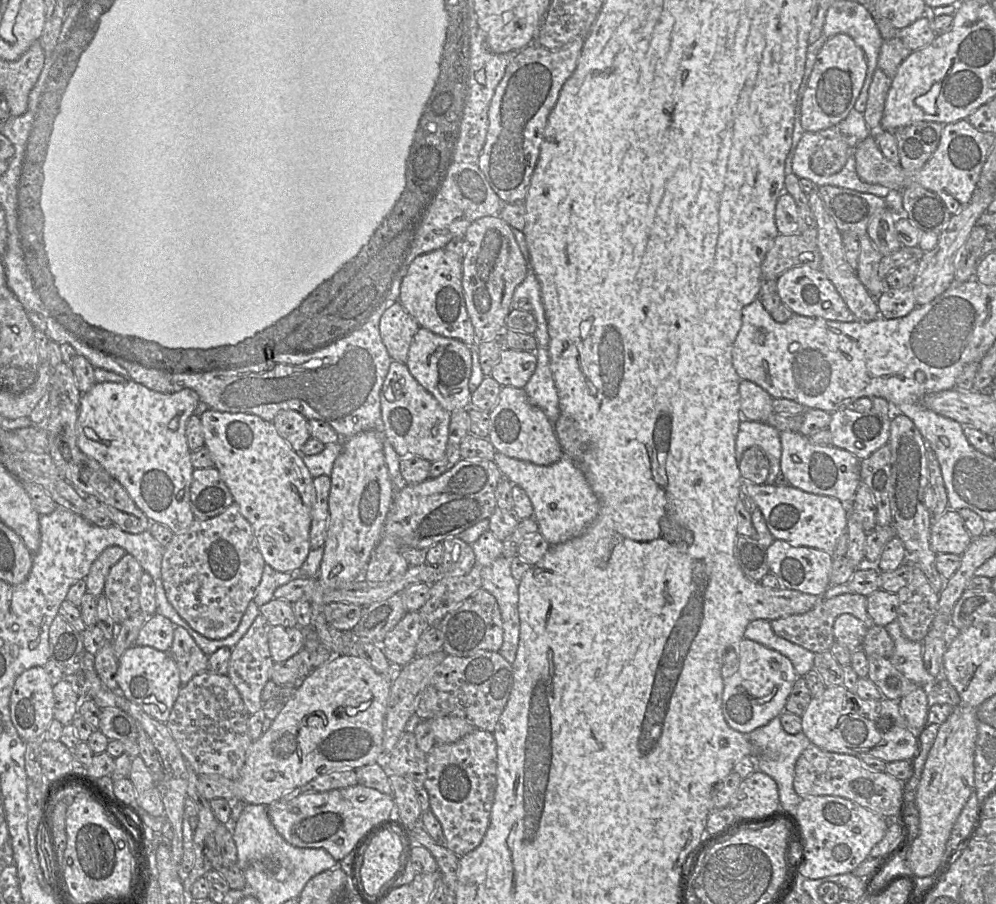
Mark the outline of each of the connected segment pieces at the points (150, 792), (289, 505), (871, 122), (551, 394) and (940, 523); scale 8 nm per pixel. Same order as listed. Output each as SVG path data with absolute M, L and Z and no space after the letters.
M138 755L132 758L128 778L135 790L137 808L141 808L153 817L164 815L164 805L154 779Z
M208 409L200 416L204 446L228 487L234 503L249 522L266 564L279 572L296 573L310 550L313 477L296 452L279 435L272 422L248 413Z
M877 68L869 87L868 100L863 113L865 122L872 131L872 134L878 130L883 130L881 129L881 119L891 84L892 79L881 69Z
M537 347L537 364L534 373L524 387L529 401L541 409L554 424L559 415L558 393L550 368L548 347Z
M947 509L939 517L932 517L930 532L930 546L936 554L962 555L973 539L958 511L952 509Z

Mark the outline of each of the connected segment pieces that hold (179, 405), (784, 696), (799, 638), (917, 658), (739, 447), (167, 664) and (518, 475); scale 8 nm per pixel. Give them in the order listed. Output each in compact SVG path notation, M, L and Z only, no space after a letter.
M133 380L122 383L95 383L81 395L77 419L79 449L96 460L130 495L136 506L151 522L167 526L173 534L187 530L195 520L191 510L190 487L194 467L188 447L186 425L200 401L190 388L175 393L161 393Z
M743 638L737 644L737 649L739 668L735 674L724 680L722 710L732 729L748 734L767 725L785 711L793 685L800 676L788 657L756 641Z
M846 593L833 598L821 597L821 600L808 612L773 620L771 627L778 636L814 653L819 653L829 650L835 643L833 626L836 618L842 614L853 615L862 621L868 629L874 625L867 612L867 597L856 593Z
M897 620L884 626L894 642L894 652L889 661L907 679L919 687L930 688L936 679L924 667L922 642L914 642L905 638Z
M742 418L736 437L735 457L737 462L741 461L744 452L752 446L760 447L770 463L769 475L764 484L775 484L776 478L781 473L782 446L780 431L766 422L750 421Z
M133 645L118 659L115 680L120 693L155 720L166 723L182 687L179 669L169 652Z
M495 452L493 460L503 478L520 486L533 506L538 532L550 545L557 545L580 536L597 518L600 502L578 465L566 456L550 465L537 465L526 460Z

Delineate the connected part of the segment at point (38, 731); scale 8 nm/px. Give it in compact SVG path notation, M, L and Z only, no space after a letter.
M32 667L17 677L10 695L9 709L12 723L25 742L44 740L42 735L54 719L53 685L44 667Z

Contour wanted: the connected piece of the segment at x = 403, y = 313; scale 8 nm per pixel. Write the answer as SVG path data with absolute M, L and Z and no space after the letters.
M400 302L389 307L380 319L380 335L390 357L405 363L411 342L419 330L417 321Z

